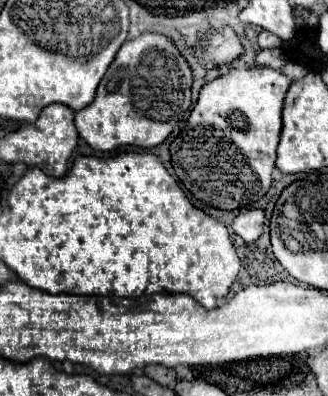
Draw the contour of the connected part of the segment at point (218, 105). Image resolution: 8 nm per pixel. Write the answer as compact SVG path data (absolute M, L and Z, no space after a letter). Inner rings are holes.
M234 67L200 89L184 131L170 143L172 169L194 199L222 211L238 211L268 193L282 131L282 105L290 83L276 69Z

